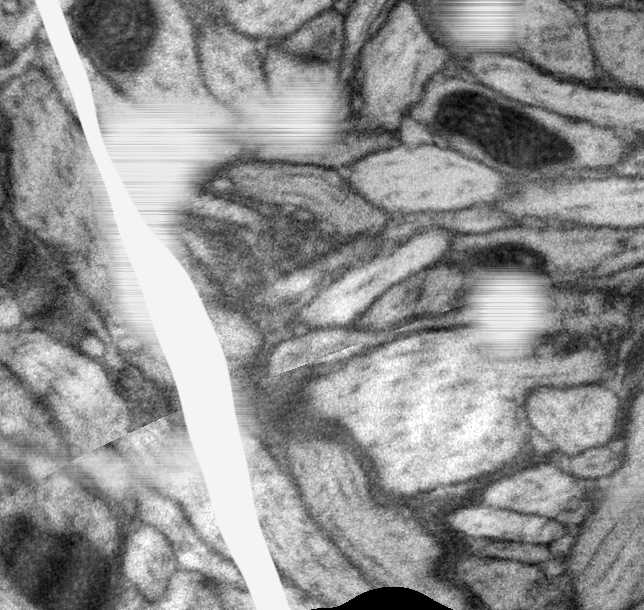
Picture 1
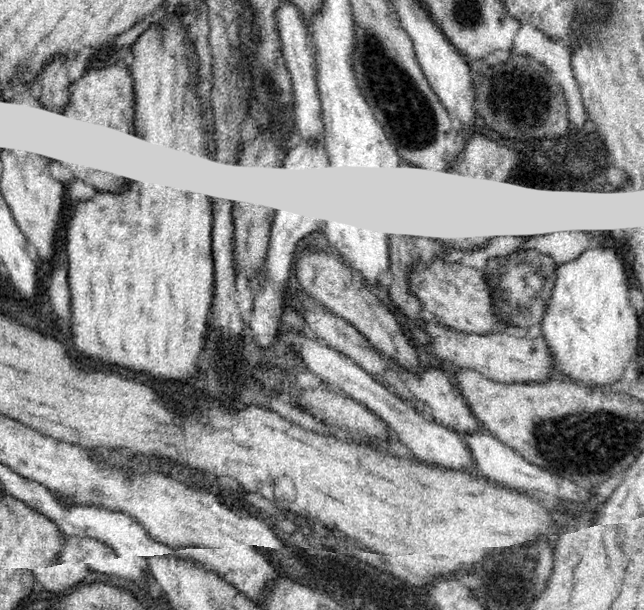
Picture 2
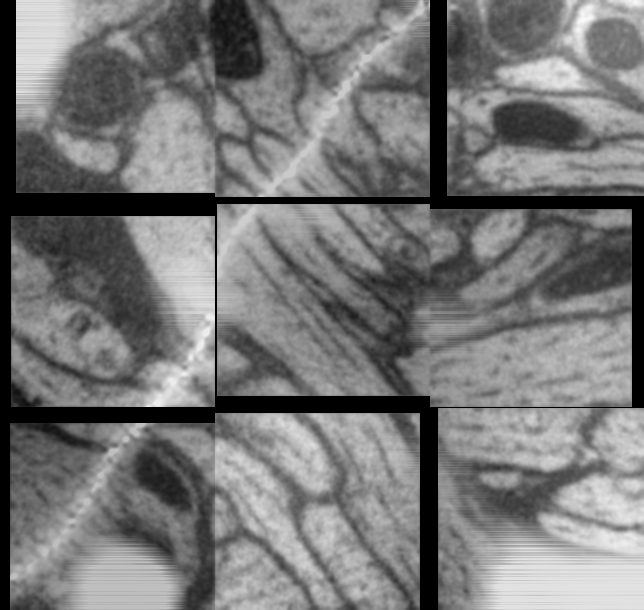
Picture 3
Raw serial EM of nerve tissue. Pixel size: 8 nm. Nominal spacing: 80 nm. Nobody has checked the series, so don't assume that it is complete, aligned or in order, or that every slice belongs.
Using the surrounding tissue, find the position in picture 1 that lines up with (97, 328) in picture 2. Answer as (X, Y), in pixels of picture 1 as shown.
(418, 461)

